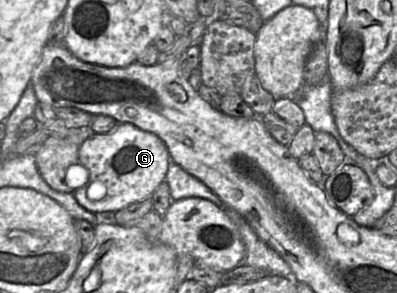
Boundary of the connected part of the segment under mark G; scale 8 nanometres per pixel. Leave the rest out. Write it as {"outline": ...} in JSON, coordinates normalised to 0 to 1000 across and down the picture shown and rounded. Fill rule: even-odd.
{"outline":[[[300,420],[280,451],[232,457],[207,488],[196,560],[219,577],[222,618],[186,652],[194,689],[232,727],[285,730],[385,666],[416,618],[428,532],[395,461],[327,420]]]}

